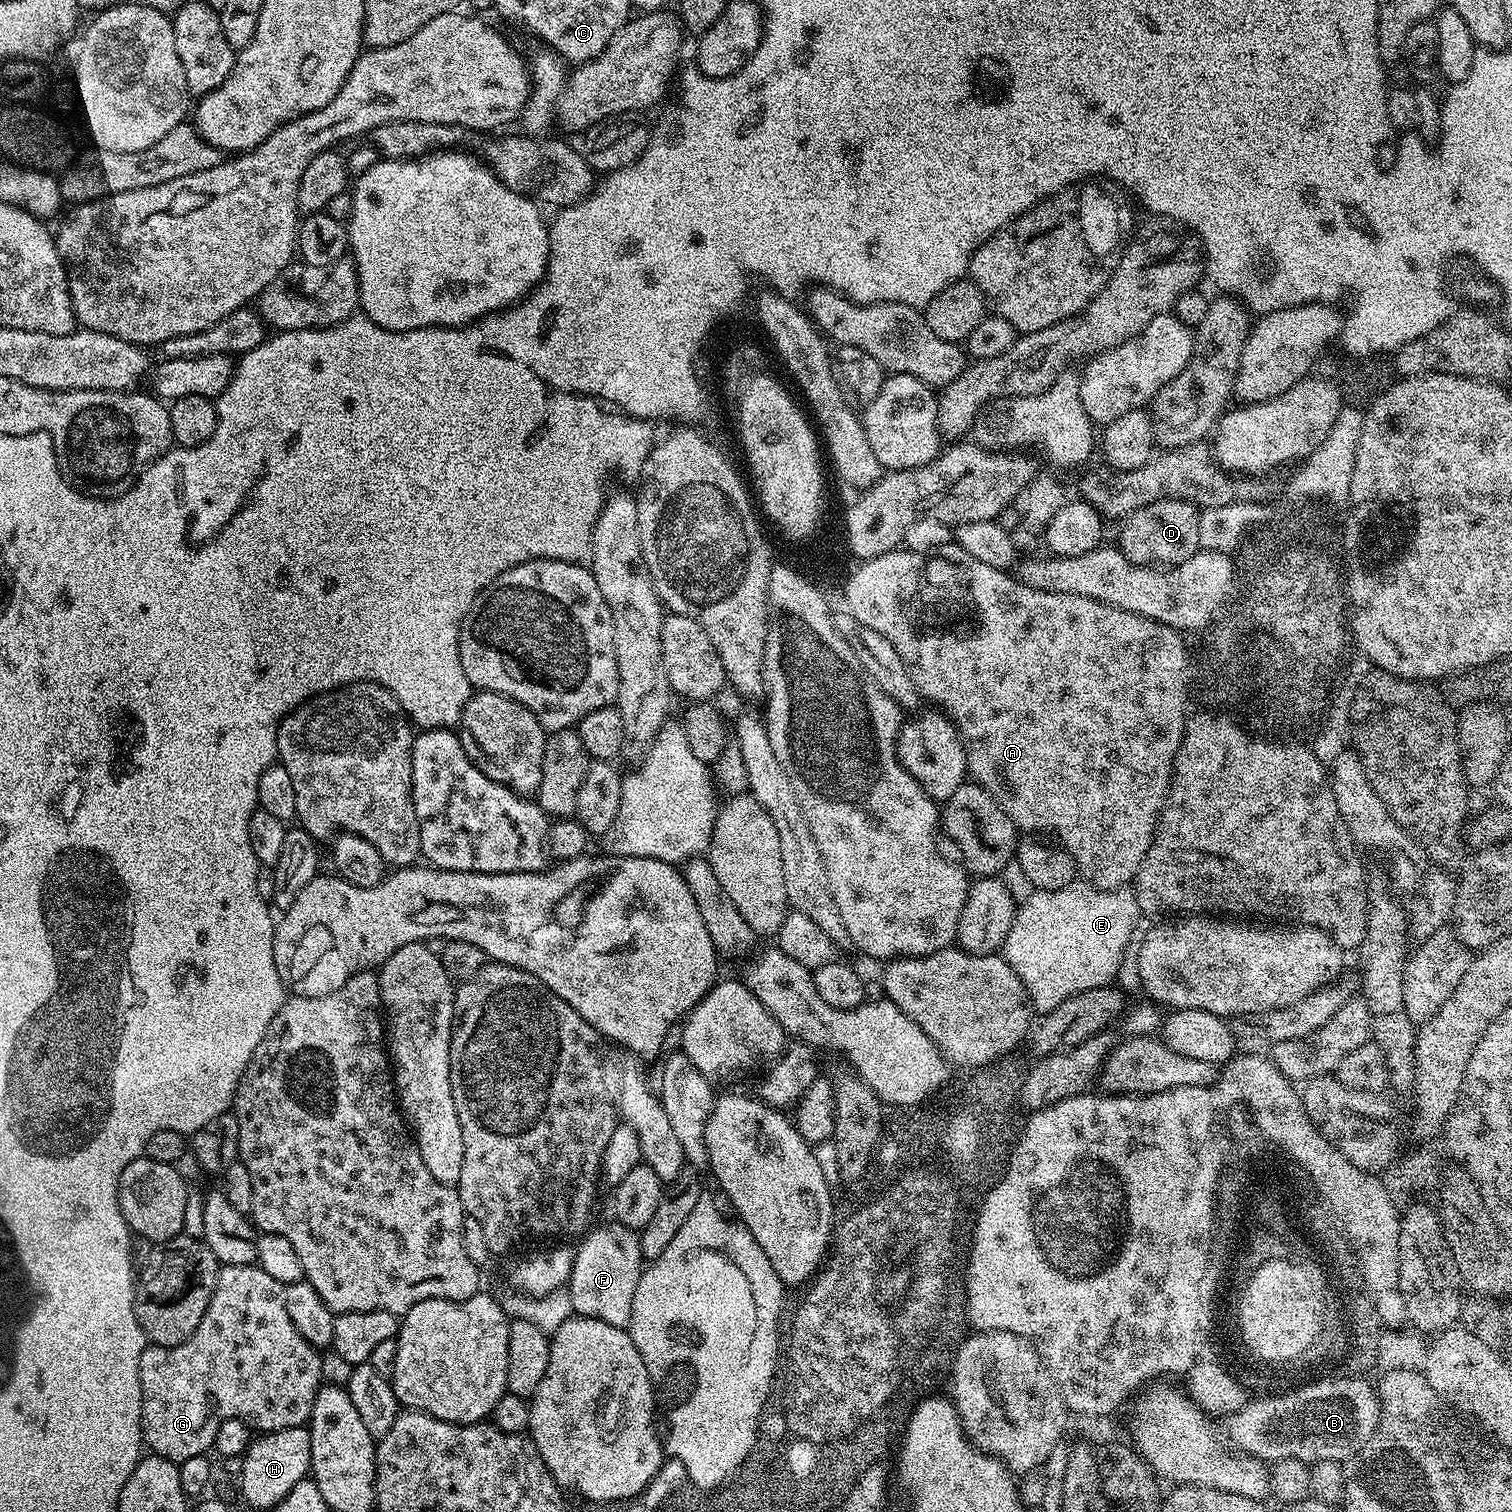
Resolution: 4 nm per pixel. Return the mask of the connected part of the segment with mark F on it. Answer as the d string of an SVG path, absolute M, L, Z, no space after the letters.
M609 1222L601 1228L593 1227L577 1244L580 1245L575 1245L576 1257L566 1285L573 1313L586 1318L598 1318L598 1322L610 1322L610 1326L627 1329L630 1322L630 1309L634 1306L634 1290L638 1290L638 1278L646 1267L644 1255L640 1252L639 1235L633 1229Z

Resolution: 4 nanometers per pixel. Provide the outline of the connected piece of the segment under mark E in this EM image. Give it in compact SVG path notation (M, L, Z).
M1077 882L1070 886L1062 886L1062 890L1032 890L1029 893L1017 907L1002 955L1022 979L1035 1011L1040 1014L1049 1012L1076 993L1111 985L1125 954L1131 949L1130 942L1138 920L1142 918L1135 891L1131 887L1095 888L1093 884Z

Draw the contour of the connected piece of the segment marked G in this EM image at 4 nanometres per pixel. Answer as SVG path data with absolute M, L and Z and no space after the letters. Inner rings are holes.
M225 1264L218 1274L218 1282L214 1286L210 1306L206 1306L206 1314L202 1314L202 1322L198 1322L198 1330L194 1330L194 1334L190 1334L190 1338L186 1338L186 1342L178 1346L173 1348L148 1346L140 1356L140 1389L142 1390L140 1434L143 1447L153 1456L161 1456L181 1465L184 1460L194 1458L195 1455L205 1455L215 1445L218 1426L222 1426L222 1422L230 1418L238 1418L246 1422L249 1428L260 1434L305 1426L308 1419L312 1417L312 1407L323 1380L321 1353L313 1344L306 1342L306 1338L302 1338L298 1330L294 1330L294 1322L290 1322L290 1314L286 1314L284 1285L270 1278L270 1274L266 1274L266 1270L262 1270L256 1264Z

